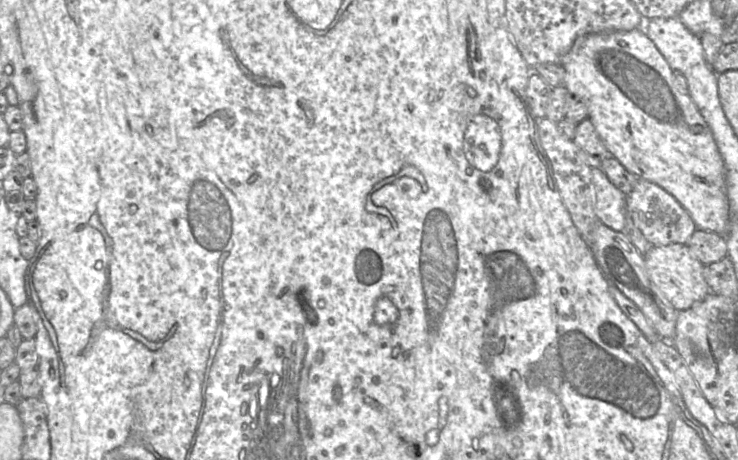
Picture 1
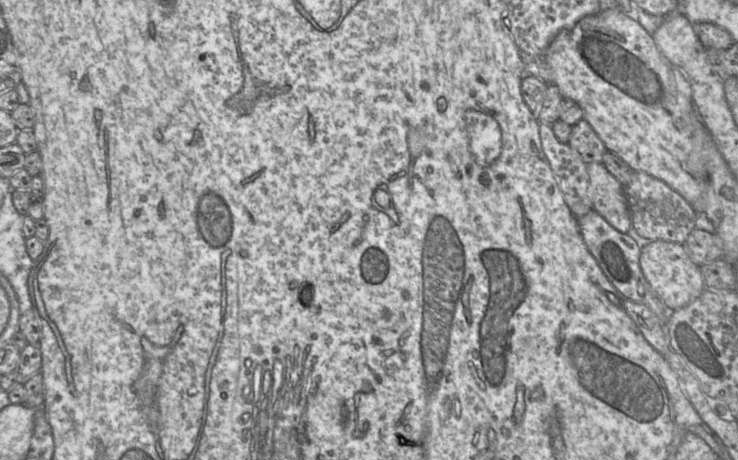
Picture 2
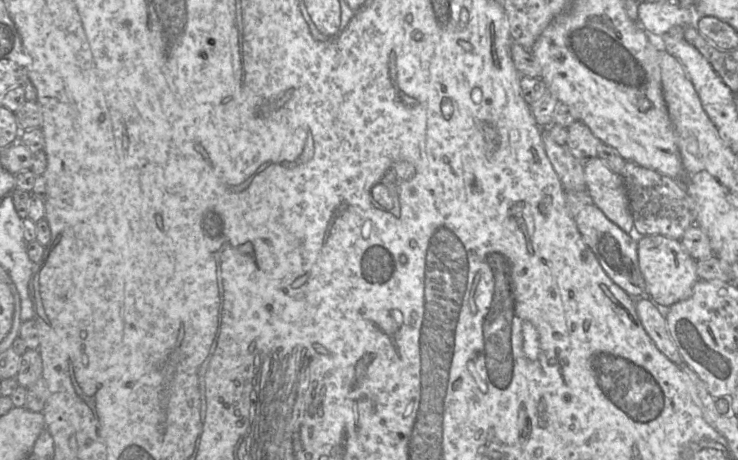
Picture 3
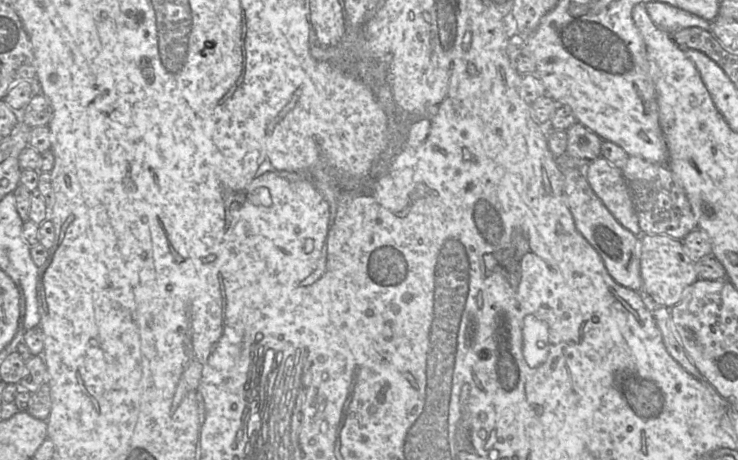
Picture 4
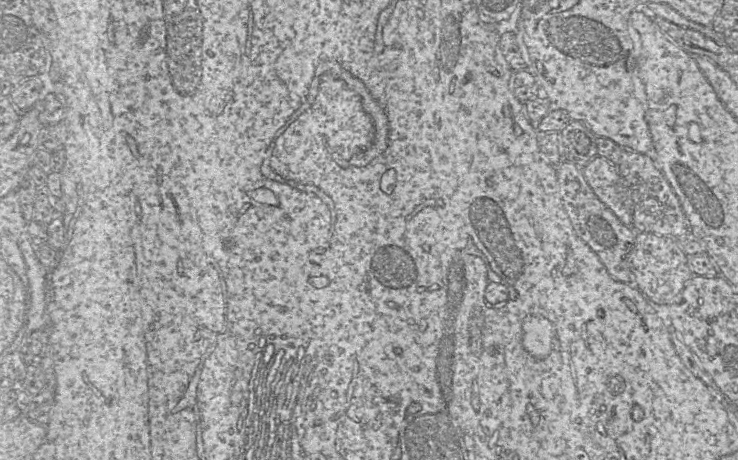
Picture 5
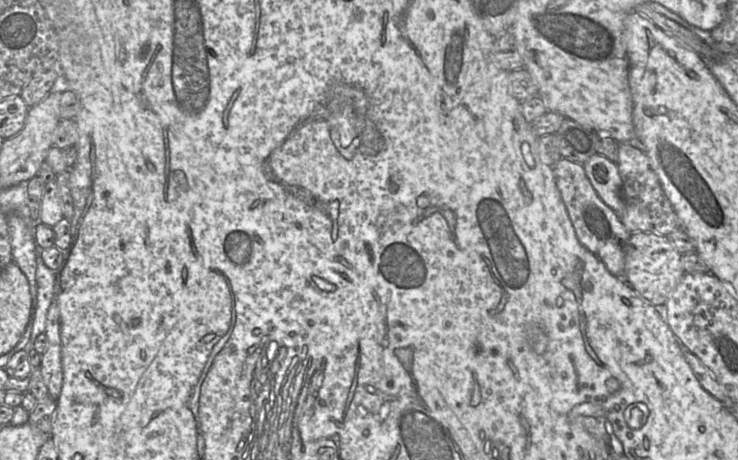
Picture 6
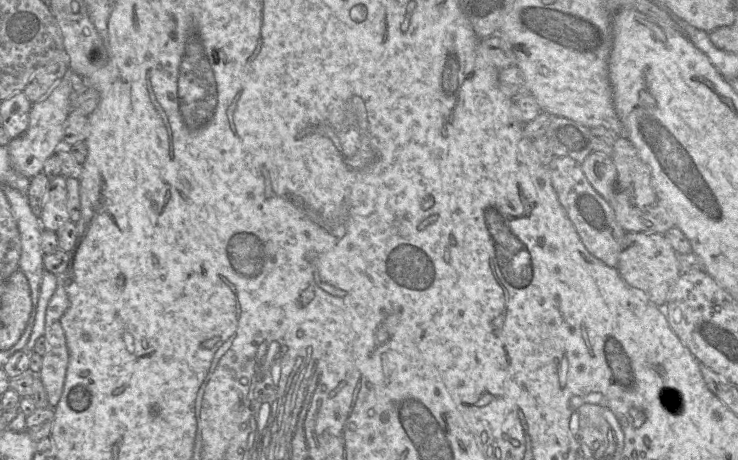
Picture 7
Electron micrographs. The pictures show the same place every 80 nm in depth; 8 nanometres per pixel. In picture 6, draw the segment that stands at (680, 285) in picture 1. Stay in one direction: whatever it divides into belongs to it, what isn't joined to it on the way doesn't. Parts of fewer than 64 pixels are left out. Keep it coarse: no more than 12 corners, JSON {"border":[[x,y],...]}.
{"border":[[631,234],[623,279],[665,304],[684,274],[668,237]]}

